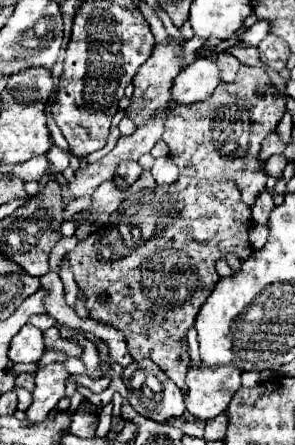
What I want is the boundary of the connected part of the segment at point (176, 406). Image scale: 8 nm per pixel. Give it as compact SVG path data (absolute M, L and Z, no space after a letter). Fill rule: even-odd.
M164 380L162 382L162 400L158 400L154 404L154 408L150 404L144 404L138 396L130 398L132 408L142 414L148 416L156 422L166 422L168 418L178 418L184 414L184 394L182 390L172 382L172 380Z

